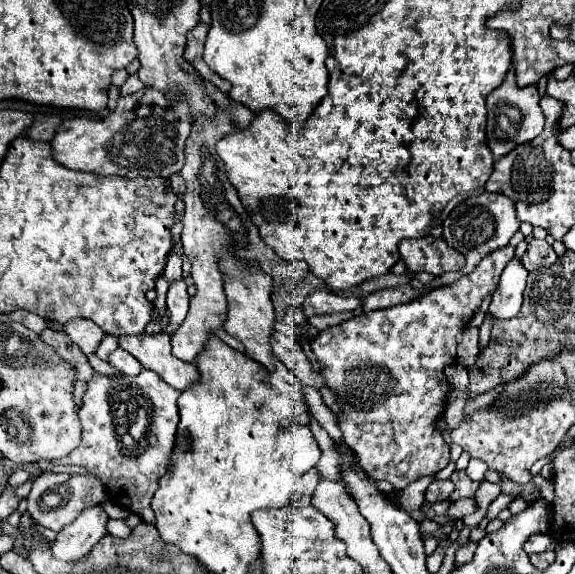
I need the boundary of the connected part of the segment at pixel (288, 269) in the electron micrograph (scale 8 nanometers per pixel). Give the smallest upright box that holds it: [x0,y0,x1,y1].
[172,101,308,363]

